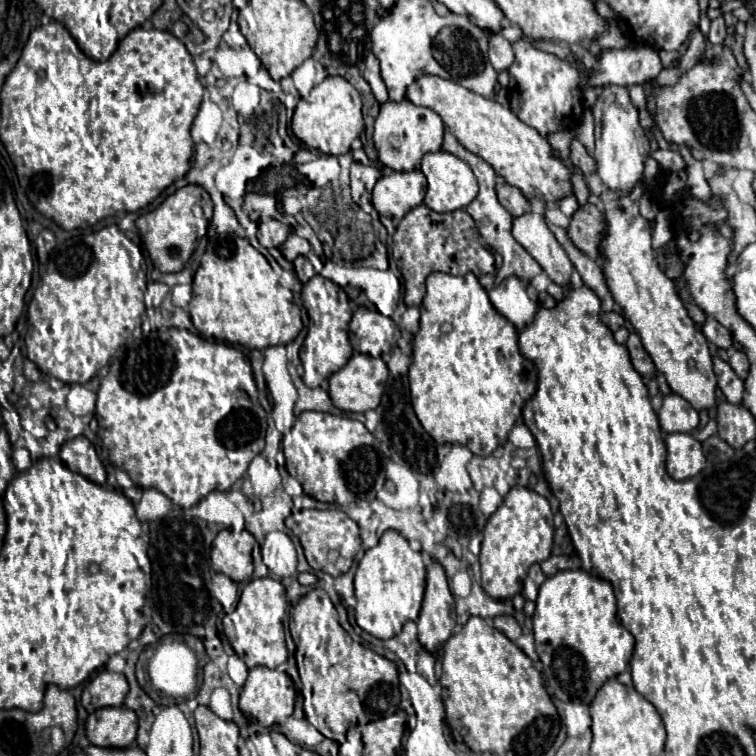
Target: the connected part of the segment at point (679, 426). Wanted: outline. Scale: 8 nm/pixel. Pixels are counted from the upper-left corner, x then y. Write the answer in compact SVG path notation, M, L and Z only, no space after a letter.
M678 394L664 396L662 408L658 412L658 420L664 432L692 432L698 428L700 418L698 412Z

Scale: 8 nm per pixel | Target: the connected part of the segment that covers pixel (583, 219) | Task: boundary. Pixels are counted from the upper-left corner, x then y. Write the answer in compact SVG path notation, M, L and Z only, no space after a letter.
M580 206L570 218L568 236L578 250L592 258L598 258L598 246L604 236L604 214L598 210L598 206Z

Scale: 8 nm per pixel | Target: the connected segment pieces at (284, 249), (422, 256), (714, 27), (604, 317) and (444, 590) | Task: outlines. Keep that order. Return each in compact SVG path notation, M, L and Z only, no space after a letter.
M290 234L288 240L280 246L280 252L282 252L284 258L290 260L290 262L292 262L296 256L300 256L300 254L308 254L308 250L310 250L308 240L304 240L304 238L296 236L296 234Z
M424 204L412 208L396 226L392 236L392 256L404 278L404 302L406 306L420 306L426 292L426 276L432 272L448 272L454 276L464 276L474 272L478 278L482 274L494 272L494 256L482 246L476 224L466 210L454 210L446 214L432 212Z
M720 16L720 18L712 20L710 32L708 32L708 40L710 40L712 44L722 44L724 38L726 38L726 24L724 24L724 18Z
M602 312L602 314L600 314L600 320L602 320L612 332L616 332L620 326L624 326L624 318L622 318L620 314L616 314L616 312Z
M434 562L428 570L426 594L416 624L420 644L432 654L438 654L440 646L452 636L452 630L456 626L454 596L448 588L446 574L438 562Z

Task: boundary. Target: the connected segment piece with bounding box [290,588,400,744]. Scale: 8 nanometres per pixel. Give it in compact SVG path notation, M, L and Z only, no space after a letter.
M314 588L294 606L292 620L294 626L290 634L296 642L295 659L301 678L303 710L306 720L320 734L342 744L350 726L366 724L398 710L400 692L396 664L364 648L346 634L338 624L334 604L322 588Z

